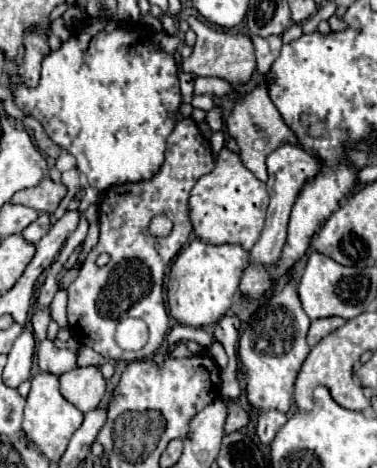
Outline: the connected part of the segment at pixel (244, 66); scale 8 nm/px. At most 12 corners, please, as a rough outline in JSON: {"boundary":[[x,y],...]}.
{"boundary":[[189,17],[197,43],[185,73],[245,83],[255,71],[251,37]]}

